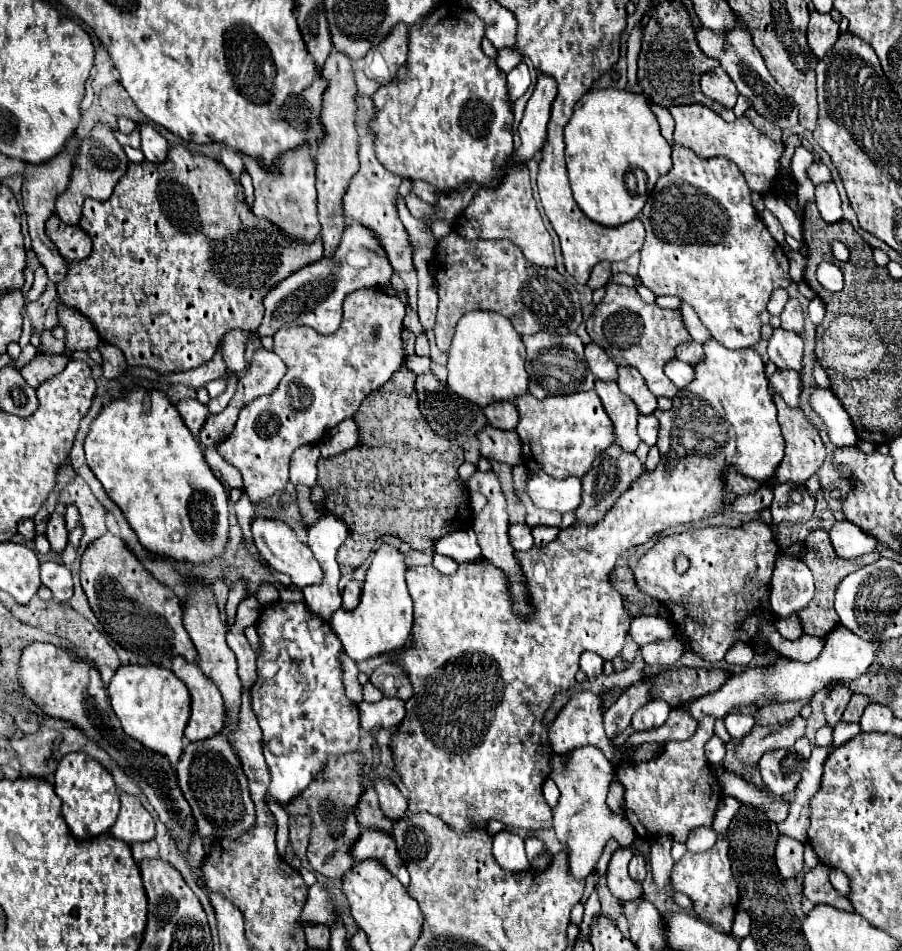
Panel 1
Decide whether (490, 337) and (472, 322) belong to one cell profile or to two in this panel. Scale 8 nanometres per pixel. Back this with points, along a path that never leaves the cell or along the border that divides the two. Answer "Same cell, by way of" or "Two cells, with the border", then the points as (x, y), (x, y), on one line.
Same cell, by way of (482, 330)

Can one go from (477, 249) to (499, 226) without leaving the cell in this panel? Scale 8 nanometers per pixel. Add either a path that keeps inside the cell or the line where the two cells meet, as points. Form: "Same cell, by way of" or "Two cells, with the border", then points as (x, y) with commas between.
Two cells, with the border (454, 228), (467, 241), (477, 239), (509, 239), (509, 241), (513, 241), (523, 250), (526, 260), (540, 266), (555, 267)

